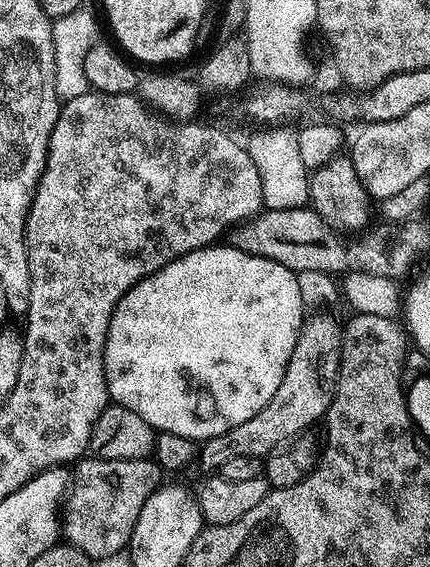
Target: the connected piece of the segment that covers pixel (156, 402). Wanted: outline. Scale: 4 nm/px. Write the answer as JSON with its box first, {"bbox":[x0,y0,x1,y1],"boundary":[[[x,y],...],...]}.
{"bbox":[105,246,307,442],"boundary":[[[210,246],[191,250],[191,254],[183,254],[175,258],[167,266],[163,266],[155,274],[143,278],[123,298],[119,298],[119,306],[111,314],[111,322],[107,330],[105,343],[105,377],[110,401],[139,414],[140,418],[150,424],[157,432],[179,434],[194,442],[204,442],[215,438],[215,434],[227,434],[235,426],[243,426],[247,418],[255,418],[271,398],[275,398],[275,390],[279,390],[279,382],[283,382],[283,374],[291,362],[291,354],[295,350],[295,342],[301,337],[302,327],[307,319],[307,309],[303,298],[299,298],[297,273],[287,270],[287,266],[279,266],[279,262],[268,260],[262,256],[252,256],[232,246]]]}

